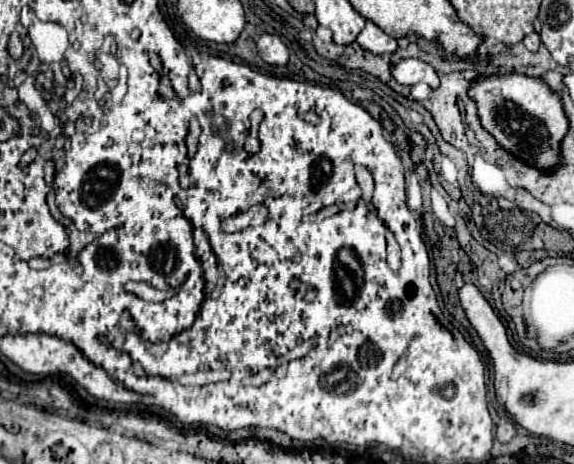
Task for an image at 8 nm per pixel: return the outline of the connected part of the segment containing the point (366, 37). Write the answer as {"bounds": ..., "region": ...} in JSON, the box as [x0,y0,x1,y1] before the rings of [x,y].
{"bounds":[356,21,398,55],"region":[[[366,21],[364,31],[358,35],[356,39],[364,49],[376,53],[376,55],[392,55],[398,47],[396,39],[388,33],[384,33],[378,25],[374,25],[372,21]]]}

